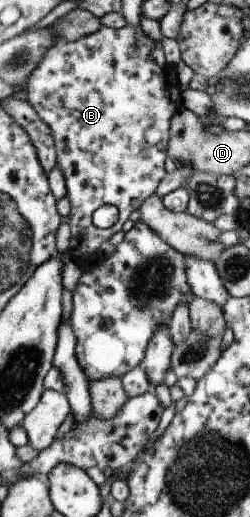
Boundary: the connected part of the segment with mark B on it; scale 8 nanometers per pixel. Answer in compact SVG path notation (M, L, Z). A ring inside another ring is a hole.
M102 26L100 31L80 39L75 42L59 42L48 53L46 57L42 59L42 63L38 65L38 69L34 69L34 75L30 77L30 85L26 89L26 99L32 104L32 107L36 109L38 115L45 121L54 134L54 139L57 145L57 166L60 171L64 173L65 180L68 189L68 199L72 204L71 216L68 219L71 230L70 249L69 251L78 259L84 260L91 258L91 256L97 256L100 252L100 247L107 241L110 241L114 237L114 233L122 231L124 223L128 221L128 217L140 209L142 205L146 203L156 193L156 189L162 179L166 177L166 167L164 167L164 161L169 156L169 141L171 136L171 128L173 127L174 116L177 115L180 105L182 105L182 93L180 93L180 87L176 85L176 73L166 69L165 66L160 65L158 61L152 59L152 51L160 48L160 43L156 43L152 40L144 31L142 27L138 26L124 26L123 28L111 28L108 26ZM102 205L114 205L119 211L119 218L117 222L109 228L98 228L92 221L92 215L94 211Z

